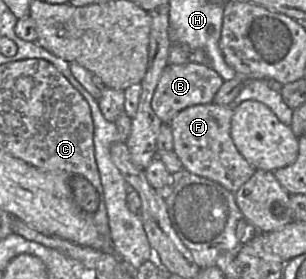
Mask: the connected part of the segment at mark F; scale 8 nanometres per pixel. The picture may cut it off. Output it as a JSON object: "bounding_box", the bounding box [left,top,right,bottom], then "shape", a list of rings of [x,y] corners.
{"bounding_box":[169,103,255,193],"shape":[[[215,103],[194,105],[180,111],[169,123],[173,134],[173,152],[188,172],[213,180],[232,193],[255,173],[253,167],[238,151],[231,138],[234,107]]]}

